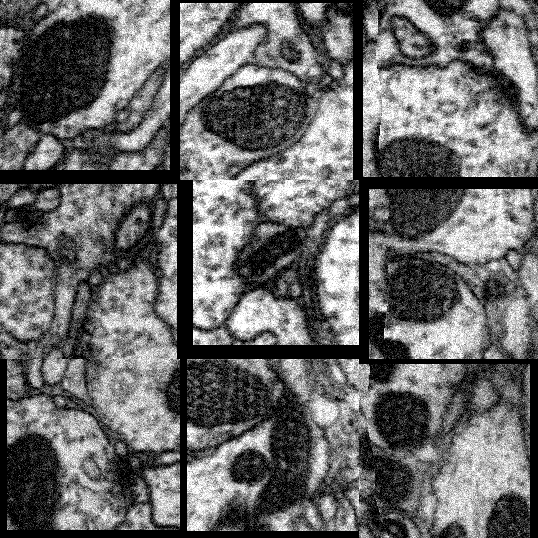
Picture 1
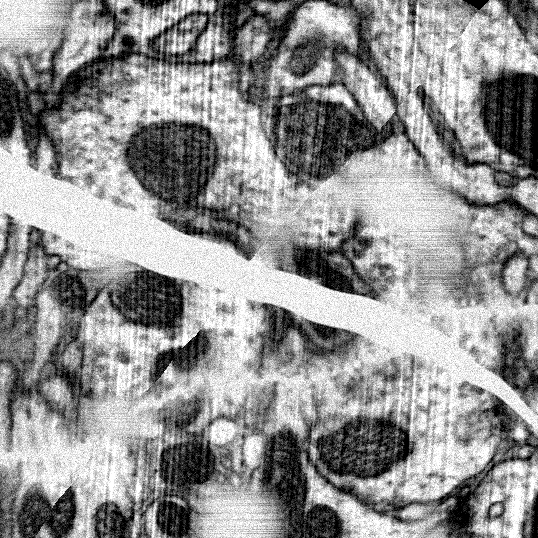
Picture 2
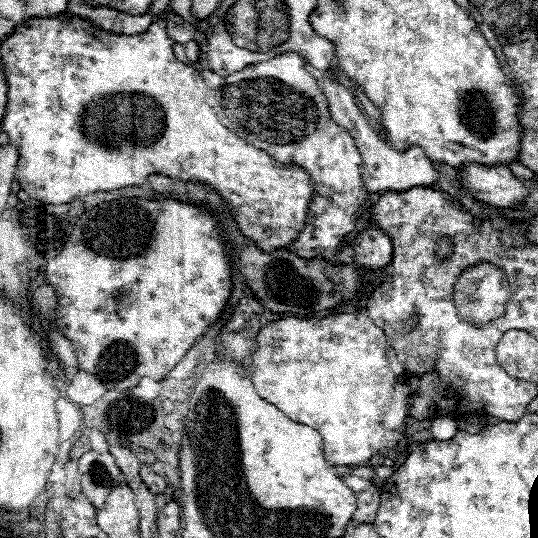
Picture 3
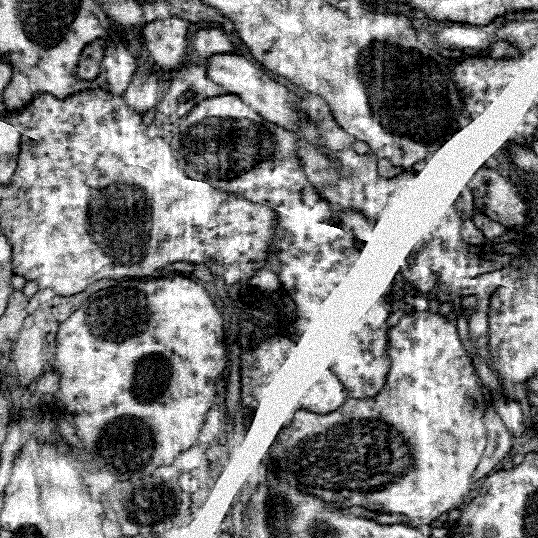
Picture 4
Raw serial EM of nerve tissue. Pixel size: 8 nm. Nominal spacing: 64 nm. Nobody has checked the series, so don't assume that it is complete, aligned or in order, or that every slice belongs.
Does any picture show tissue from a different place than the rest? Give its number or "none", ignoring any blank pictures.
none

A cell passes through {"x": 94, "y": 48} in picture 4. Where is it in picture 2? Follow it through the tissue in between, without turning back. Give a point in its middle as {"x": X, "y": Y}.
{"x": 178, "y": 40}

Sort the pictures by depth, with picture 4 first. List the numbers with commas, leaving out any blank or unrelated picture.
4, 1, 2, 3

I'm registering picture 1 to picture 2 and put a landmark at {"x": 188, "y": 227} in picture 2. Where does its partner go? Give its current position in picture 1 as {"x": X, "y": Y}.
{"x": 399, "y": 251}

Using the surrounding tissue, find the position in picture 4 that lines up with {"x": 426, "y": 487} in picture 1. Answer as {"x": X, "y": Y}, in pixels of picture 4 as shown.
{"x": 111, "y": 510}

